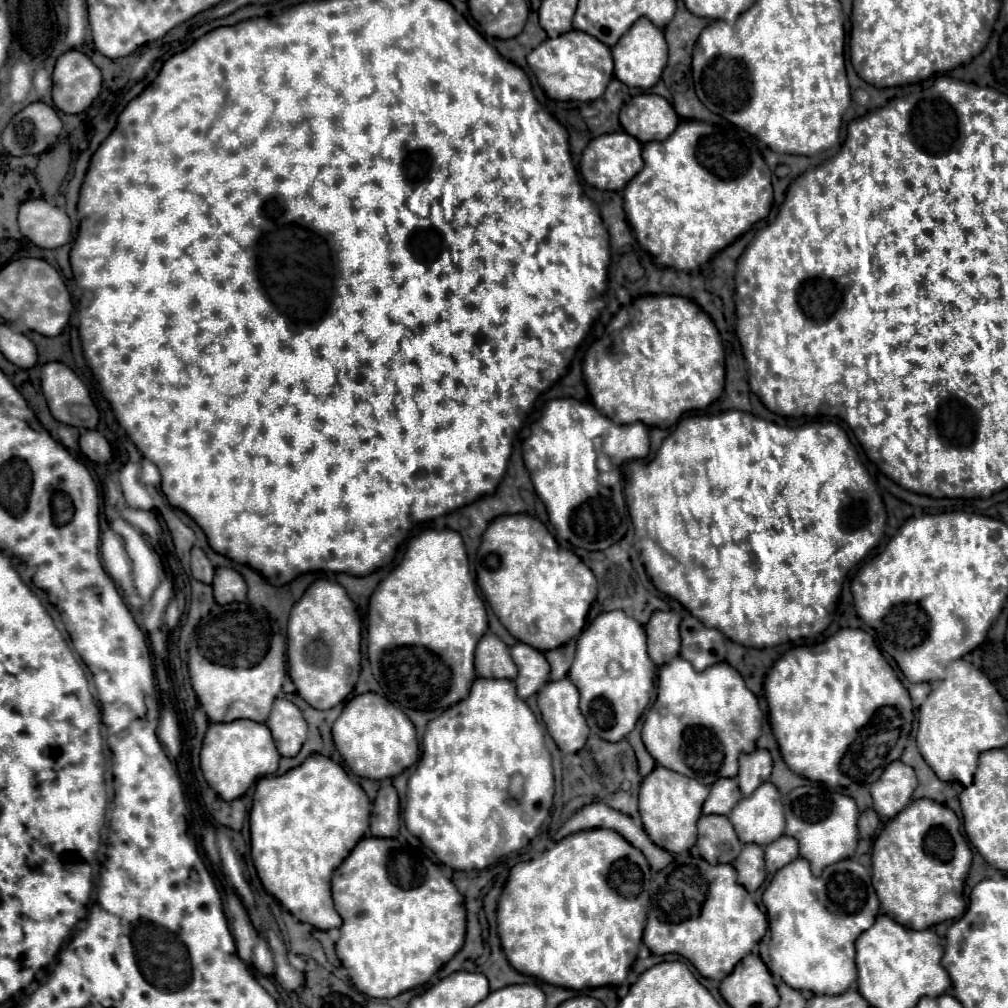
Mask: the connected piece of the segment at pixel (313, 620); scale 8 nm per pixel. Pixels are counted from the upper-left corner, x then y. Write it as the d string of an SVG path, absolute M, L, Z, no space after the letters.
M317 579L311 583L301 601L291 609L287 627L287 665L288 673L297 687L297 693L313 709L331 709L353 691L359 677L359 657L361 657L361 623L355 603L349 599L347 591L329 579Z

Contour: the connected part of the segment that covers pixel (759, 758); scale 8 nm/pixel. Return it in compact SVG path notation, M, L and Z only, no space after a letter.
M755 749L753 753L743 753L743 757L739 757L739 775L737 775L741 793L745 797L751 795L763 781L769 779L771 767L773 763L767 749Z

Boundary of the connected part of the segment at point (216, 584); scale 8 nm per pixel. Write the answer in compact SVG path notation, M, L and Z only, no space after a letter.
M217 567L215 579L213 579L213 591L215 601L219 605L227 605L233 601L245 601L247 597L247 583L235 569L229 567Z

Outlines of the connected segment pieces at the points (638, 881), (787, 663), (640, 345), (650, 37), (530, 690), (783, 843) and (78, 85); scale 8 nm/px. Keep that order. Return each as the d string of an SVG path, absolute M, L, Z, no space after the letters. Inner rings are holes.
M587 829L561 839L539 857L517 863L503 887L497 929L509 963L525 975L567 989L621 985L637 957L649 907L649 865L643 853L613 829Z
M841 629L821 643L789 649L769 669L765 677L765 697L769 703L771 729L787 767L811 781L821 781L827 787L843 785L843 775L847 773L851 779L859 779L861 783L873 783L881 775L883 767L901 757L905 739L911 731L911 723L907 723L897 711L901 709L905 715L909 711L911 721L911 697L891 665L885 661L875 639L863 629ZM861 759L865 759L867 765L861 765Z
M645 295L629 307L623 306L614 315L604 335L595 340L586 354L583 376L585 383L589 383L587 389L593 405L605 417L613 417L615 423L641 421L649 427L667 429L675 425L685 411L705 409L711 401L717 401L725 381L725 355L713 319L695 301L677 295Z
M647 17L635 21L635 25L617 41L617 45L611 51L615 61L615 77L627 87L653 87L659 81L661 71L667 63L667 41L663 37L663 29L647 21Z
M515 643L511 647L511 657L519 669L519 675L515 679L517 695L521 699L527 699L547 683L549 663L541 651L533 649L527 643Z
M779 837L773 843L769 843L765 847L765 865L769 873L779 871L781 867L785 867L787 863L791 863L793 859L799 857L799 847L795 845L793 837Z
M69 49L53 69L53 103L63 113L81 113L101 91L99 67L81 51Z

